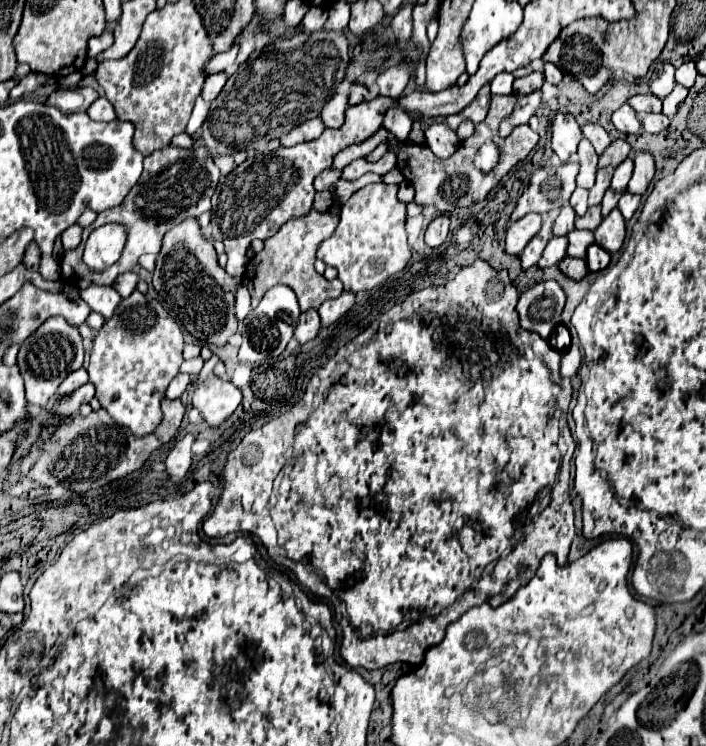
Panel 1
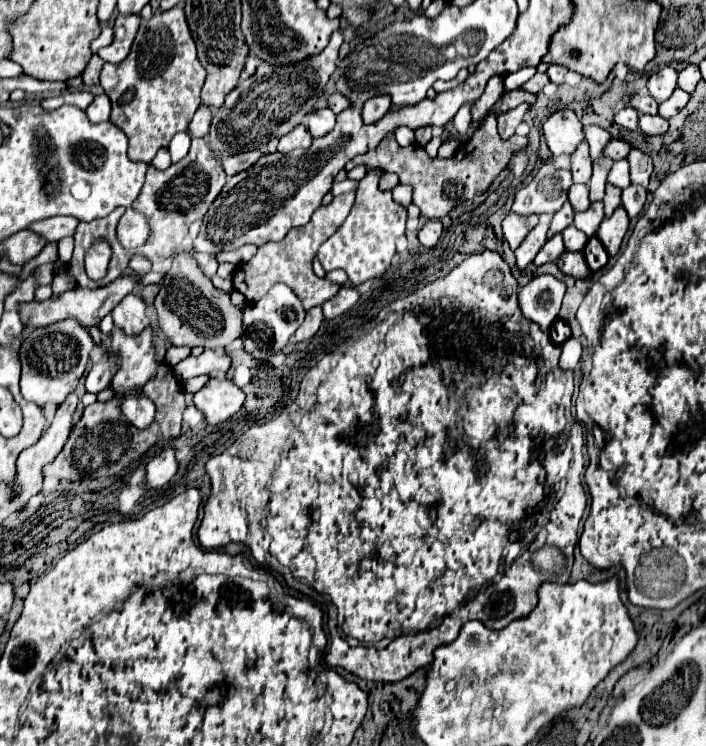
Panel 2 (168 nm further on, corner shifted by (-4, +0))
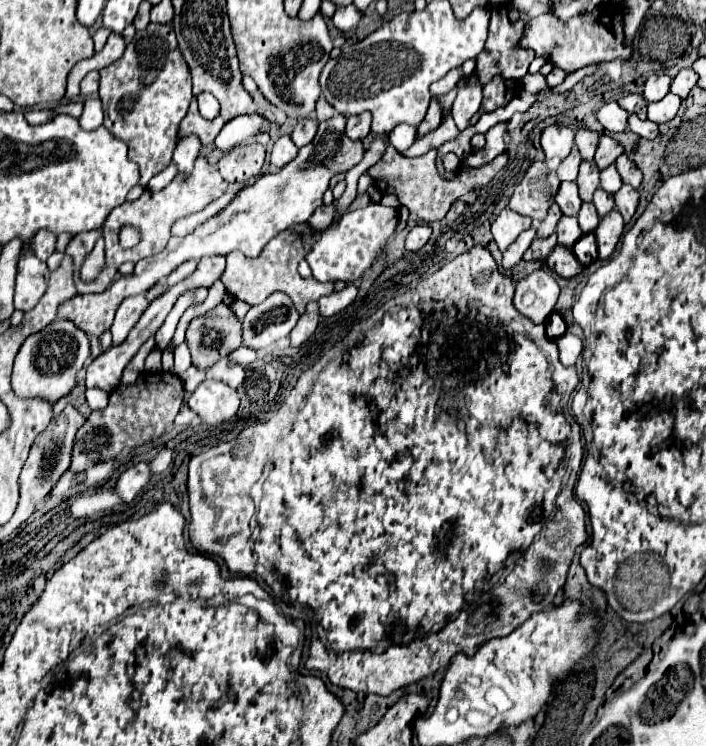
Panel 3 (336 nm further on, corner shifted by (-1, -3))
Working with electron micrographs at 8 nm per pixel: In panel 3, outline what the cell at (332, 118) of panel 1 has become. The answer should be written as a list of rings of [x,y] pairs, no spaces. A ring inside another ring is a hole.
[[[301,119],[301,121],[297,121],[297,125],[291,133],[291,139],[297,147],[303,147],[313,141],[315,133],[317,133],[317,119]]]

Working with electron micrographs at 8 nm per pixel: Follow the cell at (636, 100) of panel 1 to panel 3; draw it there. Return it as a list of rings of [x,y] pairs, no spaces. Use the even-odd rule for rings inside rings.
[[[627,95],[617,101],[627,113],[635,113],[639,119],[647,117],[647,101],[641,95]]]

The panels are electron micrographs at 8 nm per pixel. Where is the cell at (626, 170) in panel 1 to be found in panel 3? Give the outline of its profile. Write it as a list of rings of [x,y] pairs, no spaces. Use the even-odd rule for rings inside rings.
[[[609,165],[607,169],[601,171],[601,189],[605,189],[607,193],[615,193],[621,189],[621,185],[623,183],[621,183],[621,177],[619,177],[615,165]]]

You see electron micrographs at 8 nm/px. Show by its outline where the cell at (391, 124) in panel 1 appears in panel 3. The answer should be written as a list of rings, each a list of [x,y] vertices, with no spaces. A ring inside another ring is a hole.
[[[401,123],[393,129],[393,133],[389,133],[389,139],[391,139],[391,145],[397,149],[397,151],[405,151],[413,145],[413,141],[417,139],[417,127],[415,125],[407,125],[407,123]]]

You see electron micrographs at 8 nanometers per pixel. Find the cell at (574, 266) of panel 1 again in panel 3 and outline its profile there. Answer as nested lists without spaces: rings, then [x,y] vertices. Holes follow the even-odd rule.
[[[557,245],[551,255],[547,257],[547,267],[557,273],[559,277],[563,279],[569,279],[569,277],[575,277],[581,273],[583,265],[579,263],[579,259],[575,257],[575,253],[569,249],[569,247],[563,247],[563,245]]]

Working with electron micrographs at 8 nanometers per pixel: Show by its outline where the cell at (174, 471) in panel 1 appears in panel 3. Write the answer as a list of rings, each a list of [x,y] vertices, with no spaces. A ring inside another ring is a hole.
[[[135,463],[119,475],[117,483],[113,485],[113,491],[121,499],[121,503],[131,503],[133,497],[141,491],[141,487],[147,485],[149,477],[151,477],[149,465],[147,463]]]

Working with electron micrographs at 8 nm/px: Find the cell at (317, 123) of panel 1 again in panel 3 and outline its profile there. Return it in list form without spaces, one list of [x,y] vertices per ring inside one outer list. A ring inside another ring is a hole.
[[[283,135],[275,141],[273,145],[273,153],[271,153],[271,165],[277,169],[283,169],[289,161],[293,161],[297,157],[297,145],[291,141],[289,135]]]

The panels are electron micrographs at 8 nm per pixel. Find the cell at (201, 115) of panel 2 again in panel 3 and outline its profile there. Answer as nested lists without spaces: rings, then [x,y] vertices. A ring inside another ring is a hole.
[[[193,137],[181,139],[181,143],[175,147],[175,153],[173,153],[173,159],[171,159],[171,163],[177,165],[177,175],[191,173],[193,163],[199,155],[199,149],[201,149],[201,145],[197,143],[197,139],[193,139]]]

